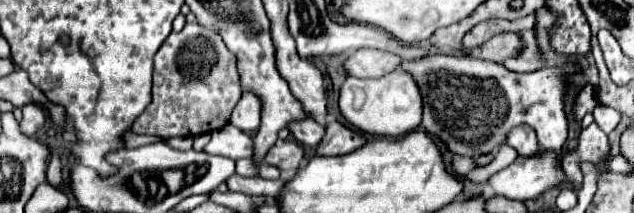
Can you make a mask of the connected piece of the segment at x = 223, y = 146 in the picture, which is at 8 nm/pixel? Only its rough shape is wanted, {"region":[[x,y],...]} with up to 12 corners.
{"region":[[228,123],[204,153],[232,159],[252,155],[252,137]]}

